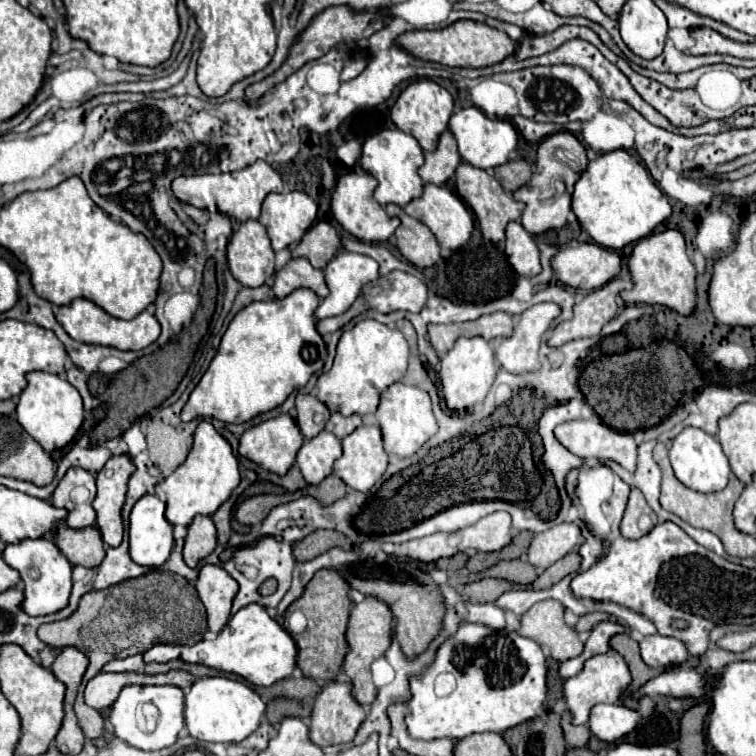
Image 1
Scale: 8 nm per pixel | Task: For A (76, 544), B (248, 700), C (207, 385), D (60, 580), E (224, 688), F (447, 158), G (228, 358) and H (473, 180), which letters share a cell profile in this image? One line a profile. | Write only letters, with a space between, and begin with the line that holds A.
A
B E
C G
D
F
H

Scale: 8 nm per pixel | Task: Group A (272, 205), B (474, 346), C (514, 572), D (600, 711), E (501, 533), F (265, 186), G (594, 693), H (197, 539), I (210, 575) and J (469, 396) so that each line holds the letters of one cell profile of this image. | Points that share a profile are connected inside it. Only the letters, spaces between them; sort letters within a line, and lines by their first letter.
A
B J
C
D
E
F
G
H
I

